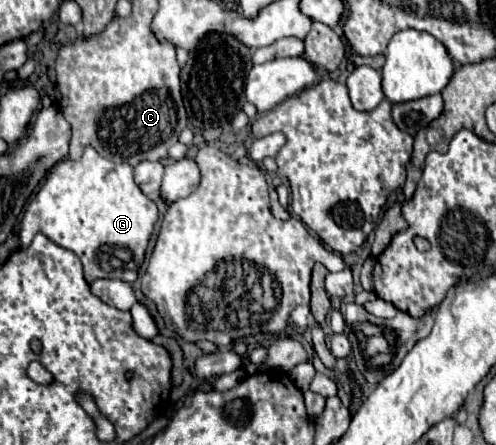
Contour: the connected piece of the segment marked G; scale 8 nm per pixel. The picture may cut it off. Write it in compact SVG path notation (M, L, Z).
M86 147L78 161L58 161L34 191L22 217L20 247L26 247L36 233L44 233L80 257L88 283L102 277L134 283L156 221L156 203L134 183L132 165L112 163L94 147Z

